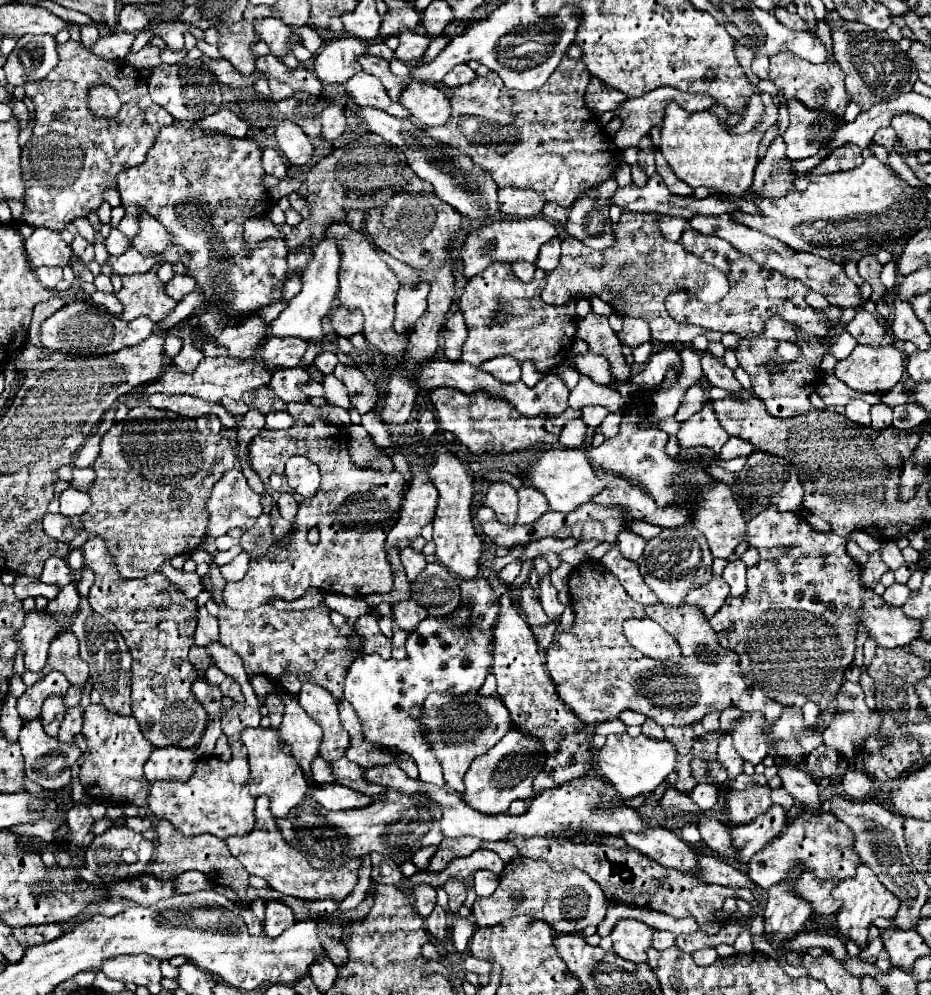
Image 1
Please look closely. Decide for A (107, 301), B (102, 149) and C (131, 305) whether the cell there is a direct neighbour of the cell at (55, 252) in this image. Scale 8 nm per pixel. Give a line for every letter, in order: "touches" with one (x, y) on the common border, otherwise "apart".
A: apart
B: touches (47, 228)
C: apart

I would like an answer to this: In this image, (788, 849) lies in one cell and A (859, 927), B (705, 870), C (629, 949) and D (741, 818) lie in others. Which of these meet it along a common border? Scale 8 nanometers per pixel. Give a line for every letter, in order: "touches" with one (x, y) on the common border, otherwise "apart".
A: touches (853, 876)
B: touches (749, 878)
C: apart
D: apart

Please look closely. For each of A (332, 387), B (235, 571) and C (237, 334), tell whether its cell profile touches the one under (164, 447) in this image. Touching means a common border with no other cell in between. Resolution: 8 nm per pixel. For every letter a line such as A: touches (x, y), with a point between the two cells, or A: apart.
A: apart
B: apart
C: apart

